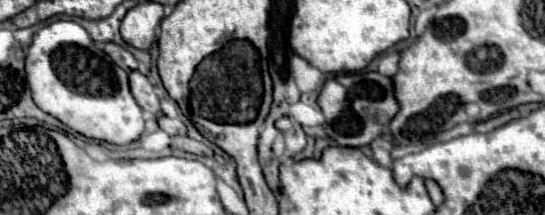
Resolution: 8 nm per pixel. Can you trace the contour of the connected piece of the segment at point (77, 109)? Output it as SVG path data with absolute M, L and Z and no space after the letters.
M53 21L33 35L25 75L35 105L73 131L111 145L127 145L143 133L143 111L135 103L127 73L113 65L89 33L75 21Z

